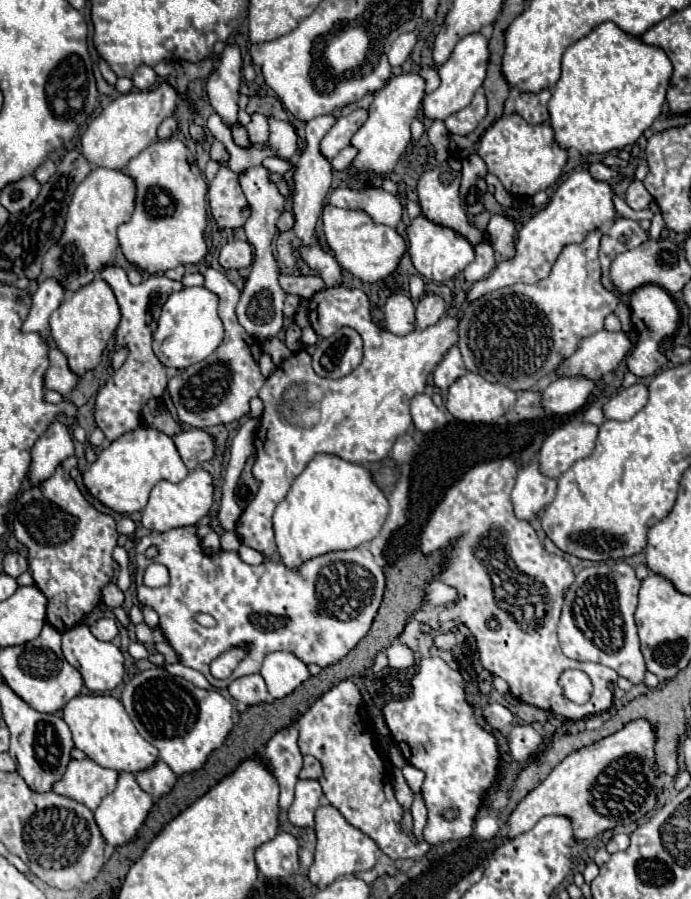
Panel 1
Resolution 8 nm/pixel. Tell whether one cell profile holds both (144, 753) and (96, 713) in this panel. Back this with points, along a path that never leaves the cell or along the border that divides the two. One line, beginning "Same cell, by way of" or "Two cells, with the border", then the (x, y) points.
Same cell, by way of (126, 731)

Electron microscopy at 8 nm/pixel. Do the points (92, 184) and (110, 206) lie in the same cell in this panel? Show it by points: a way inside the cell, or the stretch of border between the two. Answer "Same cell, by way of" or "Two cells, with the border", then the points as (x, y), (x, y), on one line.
Same cell, by way of (99, 204)

